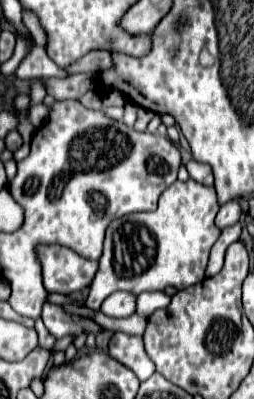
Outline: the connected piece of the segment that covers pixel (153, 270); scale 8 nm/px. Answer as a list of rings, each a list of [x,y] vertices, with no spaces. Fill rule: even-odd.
[[[195,180],[187,182],[175,182],[171,184],[159,198],[159,208],[153,212],[137,212],[129,214],[125,218],[117,218],[109,224],[109,230],[105,234],[105,248],[103,256],[99,258],[99,270],[97,276],[89,288],[89,298],[87,298],[87,308],[99,310],[103,300],[117,292],[131,292],[131,294],[141,294],[145,290],[165,290],[165,286],[173,286],[175,290],[189,288],[205,278],[205,268],[209,260],[209,250],[217,242],[221,230],[215,226],[215,216],[219,210],[217,194],[215,188],[197,184]]]

